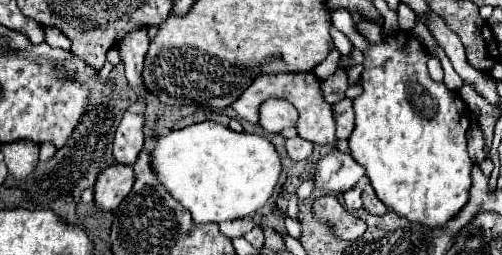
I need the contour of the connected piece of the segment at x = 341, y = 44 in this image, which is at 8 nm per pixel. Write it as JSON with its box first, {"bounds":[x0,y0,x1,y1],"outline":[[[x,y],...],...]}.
{"bounds":[330,26,353,56],"outline":[[[330,26],[330,34],[338,51],[344,56],[348,56],[353,46],[348,37],[337,30],[334,26]]]}

